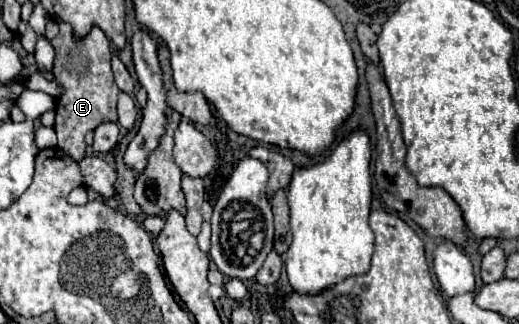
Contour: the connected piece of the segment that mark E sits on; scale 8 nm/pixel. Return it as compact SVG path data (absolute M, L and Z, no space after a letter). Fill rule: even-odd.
M60 21L58 25L60 25L60 33L50 41L56 51L52 75L54 75L54 83L58 83L64 91L56 99L54 131L58 135L58 147L66 151L72 159L80 161L86 151L84 135L88 131L94 131L100 123L118 121L116 103L120 90L115 84L111 68L113 45L98 27L94 27L84 41L74 41L72 27ZM106 41L108 41L108 59L106 59Z

